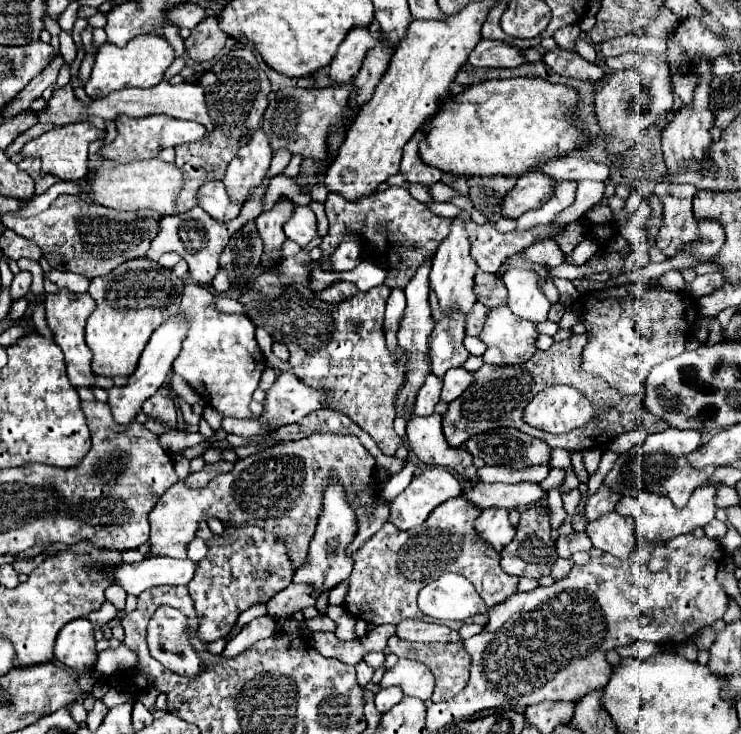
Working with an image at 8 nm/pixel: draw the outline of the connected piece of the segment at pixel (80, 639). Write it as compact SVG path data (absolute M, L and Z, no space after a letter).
M76 618L68 622L56 638L54 656L68 668L92 670L98 656L94 624L88 618Z

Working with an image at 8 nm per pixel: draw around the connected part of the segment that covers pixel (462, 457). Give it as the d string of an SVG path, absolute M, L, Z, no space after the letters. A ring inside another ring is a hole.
M414 416L406 424L406 436L412 452L424 464L436 464L444 468L454 468L466 480L476 482L476 468L472 464L472 454L464 448L448 446L442 434L442 416Z

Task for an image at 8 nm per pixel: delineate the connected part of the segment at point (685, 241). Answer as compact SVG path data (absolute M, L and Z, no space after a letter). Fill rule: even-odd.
M656 184L654 194L662 202L662 226L656 236L656 246L668 256L674 258L680 248L690 248L698 260L714 260L724 246L724 228L716 220L698 220L692 212L692 198L696 194L696 186L692 184Z

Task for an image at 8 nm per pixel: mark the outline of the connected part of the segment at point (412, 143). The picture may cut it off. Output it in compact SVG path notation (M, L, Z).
M420 128L410 140L408 144L404 146L404 156L402 156L402 162L400 162L400 172L404 174L404 178L412 184L434 184L440 180L442 176L442 170L438 168L432 168L430 164L422 162L420 154L418 154L418 144L420 140L424 138L424 128Z

